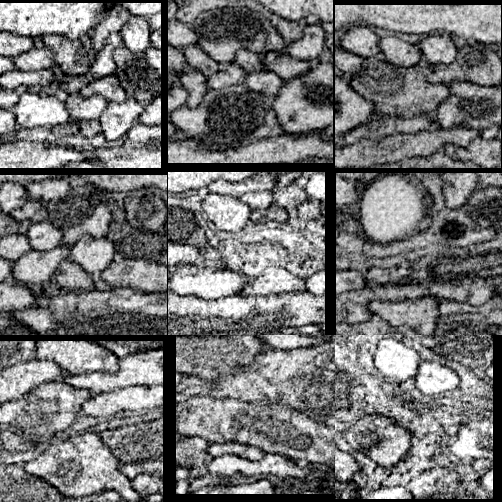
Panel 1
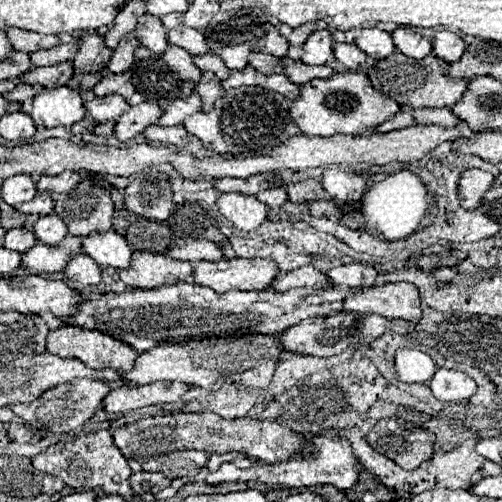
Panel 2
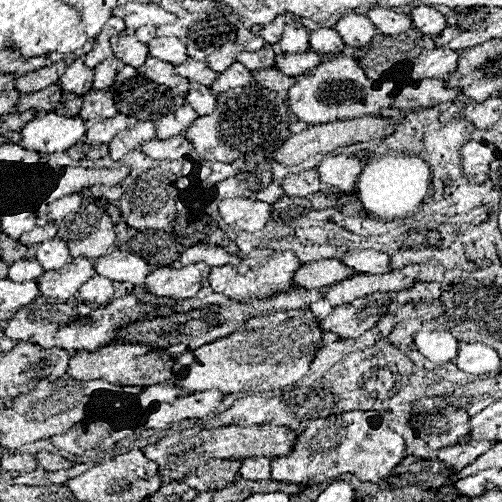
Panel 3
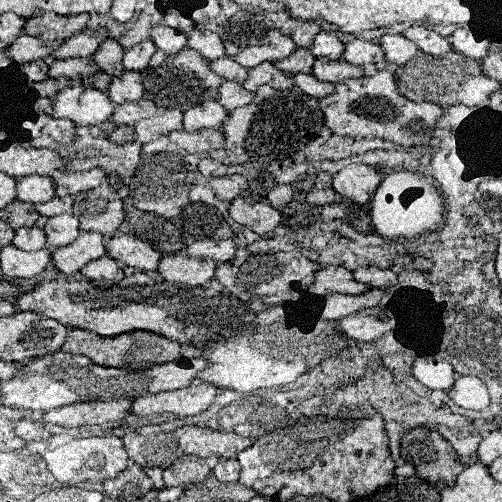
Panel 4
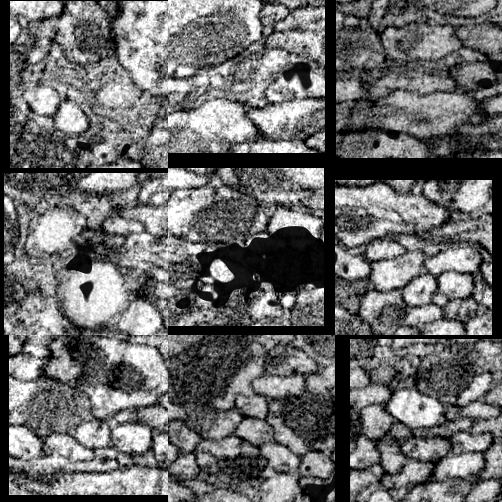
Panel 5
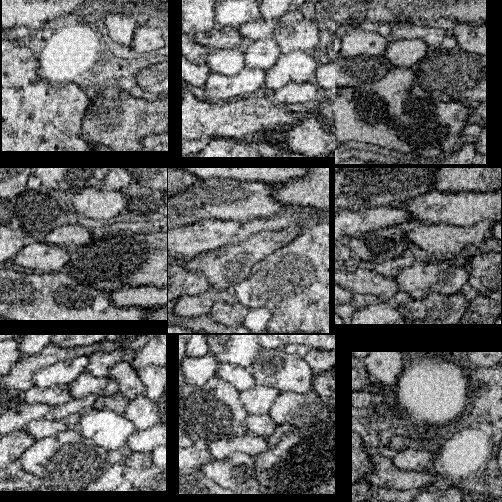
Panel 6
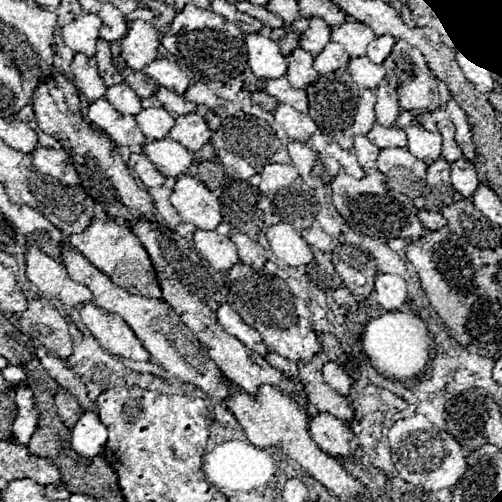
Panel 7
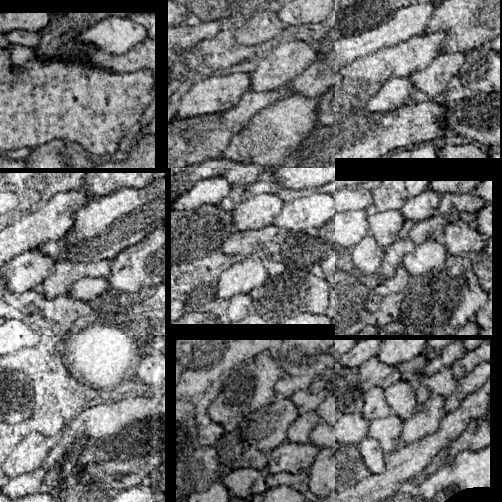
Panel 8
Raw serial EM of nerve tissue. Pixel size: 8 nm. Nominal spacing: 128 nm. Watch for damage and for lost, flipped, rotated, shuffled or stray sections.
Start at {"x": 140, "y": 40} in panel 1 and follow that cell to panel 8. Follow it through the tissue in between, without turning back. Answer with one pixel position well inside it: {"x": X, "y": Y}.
{"x": 349, "y": 428}

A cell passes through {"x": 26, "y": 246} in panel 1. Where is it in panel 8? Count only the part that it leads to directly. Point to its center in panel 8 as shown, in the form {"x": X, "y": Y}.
{"x": 425, "y": 205}

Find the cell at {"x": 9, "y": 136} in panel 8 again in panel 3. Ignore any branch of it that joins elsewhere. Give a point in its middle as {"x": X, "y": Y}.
{"x": 361, "y": 443}

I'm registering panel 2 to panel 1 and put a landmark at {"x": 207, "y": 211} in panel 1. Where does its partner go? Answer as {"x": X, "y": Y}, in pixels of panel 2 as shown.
{"x": 217, "y": 207}

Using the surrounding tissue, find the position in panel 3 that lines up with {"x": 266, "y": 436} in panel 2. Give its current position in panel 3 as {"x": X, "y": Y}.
{"x": 291, "y": 432}

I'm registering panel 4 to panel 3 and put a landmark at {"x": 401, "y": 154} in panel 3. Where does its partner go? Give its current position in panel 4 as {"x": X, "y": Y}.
{"x": 413, "y": 175}

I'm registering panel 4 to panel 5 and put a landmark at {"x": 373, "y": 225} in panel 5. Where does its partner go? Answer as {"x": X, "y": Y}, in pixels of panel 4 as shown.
{"x": 120, "y": 295}

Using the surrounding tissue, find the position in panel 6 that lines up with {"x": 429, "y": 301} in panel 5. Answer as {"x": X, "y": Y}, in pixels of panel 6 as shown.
{"x": 242, "y": 43}

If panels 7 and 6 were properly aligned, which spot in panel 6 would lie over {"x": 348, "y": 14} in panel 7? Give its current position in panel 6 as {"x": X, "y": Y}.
{"x": 144, "y": 341}

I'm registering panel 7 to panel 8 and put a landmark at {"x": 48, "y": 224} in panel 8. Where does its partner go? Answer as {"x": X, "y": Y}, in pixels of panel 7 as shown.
{"x": 297, "y": 448}

